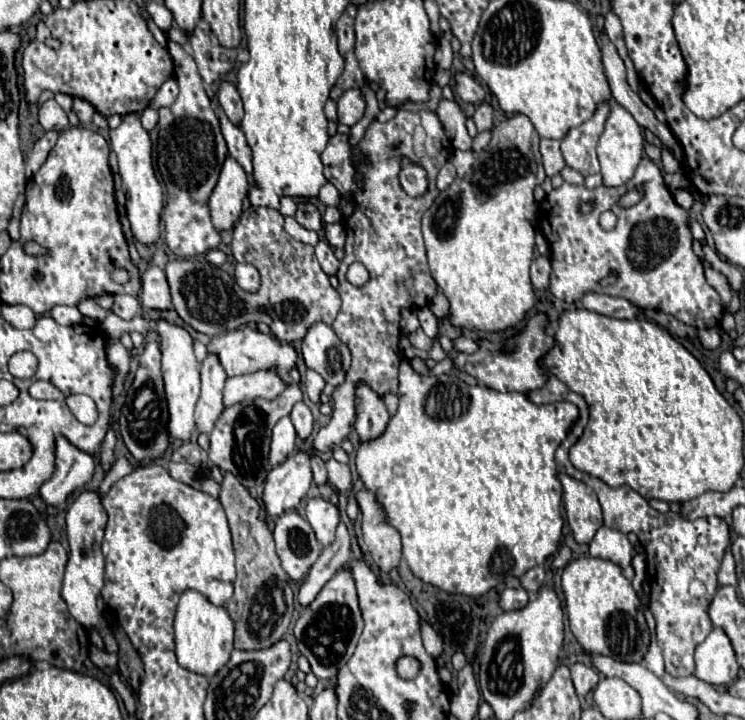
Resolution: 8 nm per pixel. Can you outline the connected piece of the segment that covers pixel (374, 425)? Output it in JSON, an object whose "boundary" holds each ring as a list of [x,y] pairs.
{"boundary":[[[361,386],[357,390],[357,420],[355,420],[355,430],[361,438],[365,440],[375,440],[385,432],[389,424],[389,414],[383,404],[383,400],[367,386]]]}

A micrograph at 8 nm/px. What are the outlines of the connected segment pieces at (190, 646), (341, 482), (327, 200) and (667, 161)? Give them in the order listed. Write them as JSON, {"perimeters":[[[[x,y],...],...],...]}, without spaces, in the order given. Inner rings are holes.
{"perimeters":[[[[185,590],[179,598],[175,614],[177,662],[195,674],[203,674],[207,678],[215,676],[217,670],[227,664],[233,650],[233,628],[235,624],[223,606],[215,606],[197,590]]],[[[329,460],[327,462],[327,474],[329,474],[329,484],[339,490],[339,492],[347,492],[351,490],[351,470],[347,464],[339,464],[337,460]]],[[[325,184],[321,190],[319,190],[319,200],[325,204],[325,206],[335,206],[339,208],[341,204],[341,194],[337,192],[337,188],[333,184]]],[[[663,150],[663,158],[661,160],[663,160],[663,168],[665,168],[667,174],[675,174],[675,172],[681,170],[681,164],[673,158],[673,154],[669,150]]]]}

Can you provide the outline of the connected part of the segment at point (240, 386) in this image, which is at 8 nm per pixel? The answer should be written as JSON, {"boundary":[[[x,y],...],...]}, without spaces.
{"boundary":[[[259,370],[247,376],[227,378],[223,390],[225,406],[243,402],[245,398],[275,398],[285,390],[285,382],[275,374],[275,370]]]}

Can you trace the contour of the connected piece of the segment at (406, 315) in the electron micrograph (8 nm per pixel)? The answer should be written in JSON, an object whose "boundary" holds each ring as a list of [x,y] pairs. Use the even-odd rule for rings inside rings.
{"boundary":[[[403,310],[401,312],[401,334],[409,336],[411,332],[415,332],[419,328],[419,320],[417,320],[417,312],[415,310]]]}

